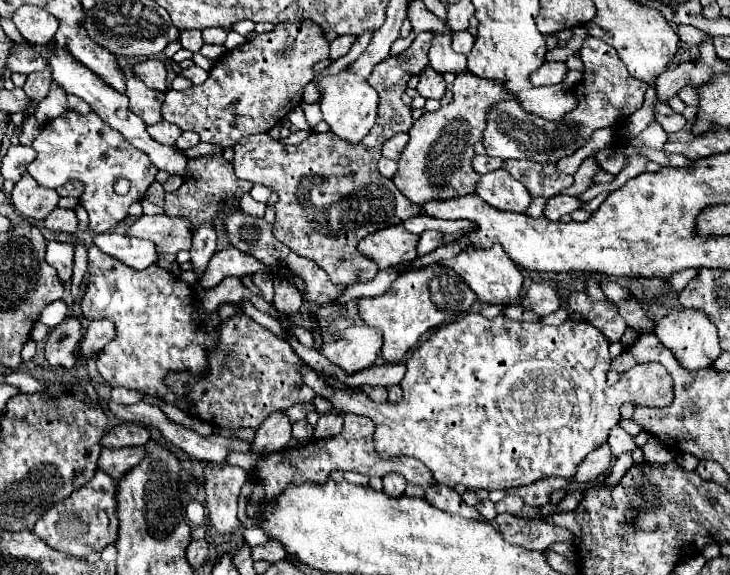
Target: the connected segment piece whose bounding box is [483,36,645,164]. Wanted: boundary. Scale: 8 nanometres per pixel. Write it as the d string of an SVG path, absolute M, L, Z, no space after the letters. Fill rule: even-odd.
M589 36L580 50L580 59L585 74L581 82L581 92L575 94L577 106L559 122L549 122L537 114L523 110L517 98L505 100L491 110L491 114L487 116L489 122L483 138L489 156L499 156L503 160L525 158L539 164L557 164L561 158L571 156L575 150L585 146L595 130L617 128L621 126L619 118L631 116L643 106L645 82L633 78L627 72L611 45Z

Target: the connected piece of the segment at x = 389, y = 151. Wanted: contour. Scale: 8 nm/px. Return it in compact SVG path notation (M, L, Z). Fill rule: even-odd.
M395 134L389 142L383 144L383 156L389 158L389 160L399 162L399 158L401 158L407 142L409 142L409 134Z

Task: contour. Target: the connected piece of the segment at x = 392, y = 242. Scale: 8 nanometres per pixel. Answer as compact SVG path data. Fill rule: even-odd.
M401 224L389 226L363 238L359 242L359 252L373 258L379 268L389 268L417 258L417 238L417 234L407 232Z

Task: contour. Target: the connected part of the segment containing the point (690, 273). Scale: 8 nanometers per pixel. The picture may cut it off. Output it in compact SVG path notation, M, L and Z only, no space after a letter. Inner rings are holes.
M689 268L689 270L681 270L679 274L673 274L673 276L667 278L667 280L669 280L671 288L675 288L675 290L683 290L693 278L697 278L697 274L699 274L699 270Z

